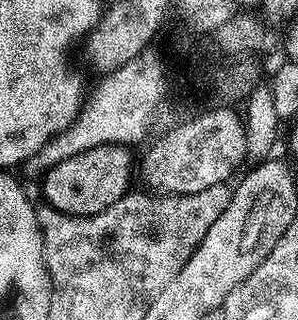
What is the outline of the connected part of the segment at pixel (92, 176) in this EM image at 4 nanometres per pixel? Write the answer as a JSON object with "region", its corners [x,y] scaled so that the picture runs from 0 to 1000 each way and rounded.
{"region":[[[389,447],[346,450],[339,459],[292,466],[252,491],[225,491],[198,516],[148,538],[138,597],[151,606],[148,631],[181,647],[198,666],[292,678],[346,666],[386,628],[399,628],[436,594],[433,544],[450,544],[453,497],[433,488],[436,463]]]}

